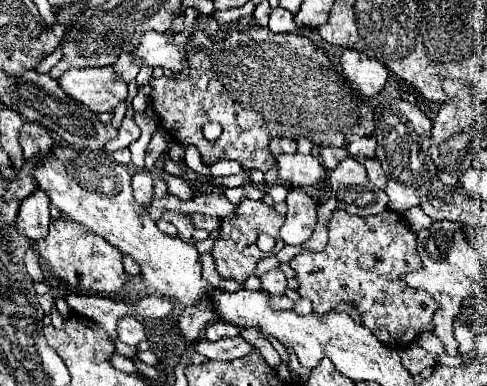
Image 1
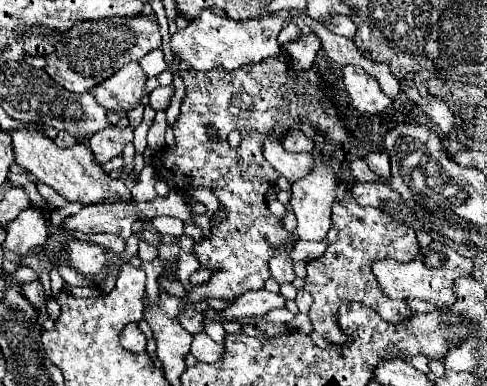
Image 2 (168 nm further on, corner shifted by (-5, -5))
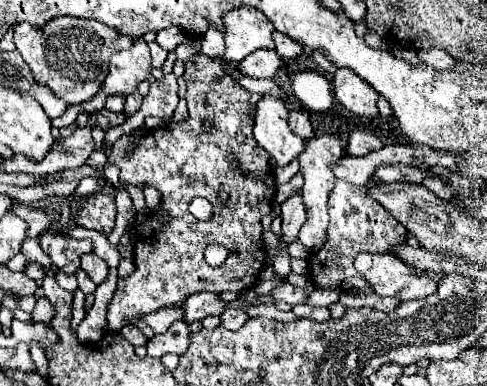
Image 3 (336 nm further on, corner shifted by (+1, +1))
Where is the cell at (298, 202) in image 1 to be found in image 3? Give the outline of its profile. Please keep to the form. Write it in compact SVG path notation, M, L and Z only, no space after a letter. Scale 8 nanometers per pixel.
M323 133L319 137L313 137L305 143L305 151L299 155L301 159L301 173L305 177L305 185L303 185L303 197L305 197L305 207L307 207L307 221L303 223L301 231L299 231L299 241L307 247L307 251L317 253L321 249L321 245L325 243L327 237L327 223L329 223L329 215L327 215L327 199L329 193L333 189L335 177L331 171L331 165L337 163L337 159L341 159L345 153L343 149L343 141L339 135L335 133Z

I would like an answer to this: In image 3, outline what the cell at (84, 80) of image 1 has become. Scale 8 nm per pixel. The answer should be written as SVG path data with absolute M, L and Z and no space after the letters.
M137 39L131 49L119 51L109 61L109 75L105 77L103 91L107 95L129 95L151 73L151 55L143 39Z

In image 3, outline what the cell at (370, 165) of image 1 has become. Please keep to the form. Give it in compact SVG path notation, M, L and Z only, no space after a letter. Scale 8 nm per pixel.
M351 131L349 133L349 143L347 143L347 153L353 155L353 157L363 157L371 151L377 151L381 149L383 143L371 135L371 133L365 133L365 131Z

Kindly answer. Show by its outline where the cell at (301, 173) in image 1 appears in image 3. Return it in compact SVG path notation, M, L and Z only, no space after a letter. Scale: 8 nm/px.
M265 93L257 103L255 111L255 139L257 143L275 157L277 165L289 165L303 149L305 143L287 125L289 111L281 97Z

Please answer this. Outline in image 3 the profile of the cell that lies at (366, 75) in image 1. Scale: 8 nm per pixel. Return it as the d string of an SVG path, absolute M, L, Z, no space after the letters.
M337 69L333 75L333 91L337 101L341 101L355 115L375 117L377 111L377 91L369 89L361 77L357 77L351 69Z

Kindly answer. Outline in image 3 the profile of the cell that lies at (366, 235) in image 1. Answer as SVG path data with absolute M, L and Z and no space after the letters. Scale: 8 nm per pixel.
M335 181L335 187L329 197L329 229L325 245L309 257L309 279L319 289L337 289L337 291L365 291L371 289L365 283L365 277L353 269L353 261L359 253L385 253L389 245L405 241L407 229L373 197L369 197L367 187L359 187L347 181Z

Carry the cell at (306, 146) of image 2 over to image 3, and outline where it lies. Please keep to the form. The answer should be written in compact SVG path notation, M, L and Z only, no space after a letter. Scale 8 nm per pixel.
M293 109L289 113L289 127L293 129L293 133L297 133L303 139L311 139L313 137L313 127L309 123L309 117L299 109Z

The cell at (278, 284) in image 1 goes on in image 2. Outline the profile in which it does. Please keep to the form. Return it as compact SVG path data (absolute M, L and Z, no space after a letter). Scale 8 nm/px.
M287 247L287 251L279 251L279 255L271 257L269 259L269 269L271 269L271 277L283 285L283 283L291 283L295 279L295 273L293 273L293 263L289 259L289 251L291 247Z

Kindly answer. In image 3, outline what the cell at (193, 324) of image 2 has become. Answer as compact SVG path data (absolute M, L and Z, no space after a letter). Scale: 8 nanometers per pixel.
M195 293L189 295L185 301L187 317L207 317L207 315L221 315L225 309L225 301L217 293Z

